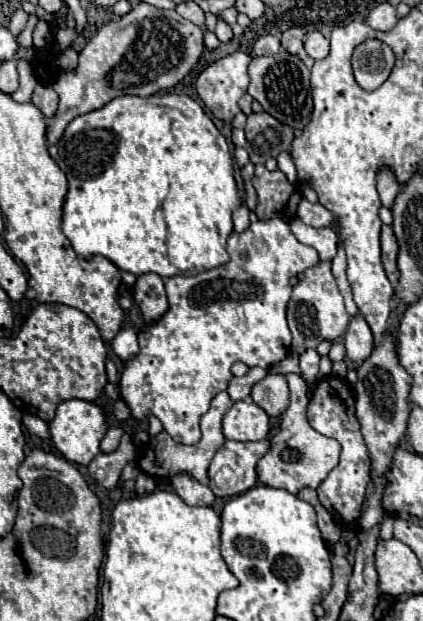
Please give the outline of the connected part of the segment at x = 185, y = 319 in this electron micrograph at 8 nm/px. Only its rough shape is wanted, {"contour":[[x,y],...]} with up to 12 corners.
{"contour":[[280,218],[232,232],[224,266],[164,278],[120,394],[182,444],[230,366],[292,340],[292,282],[318,264]]}

